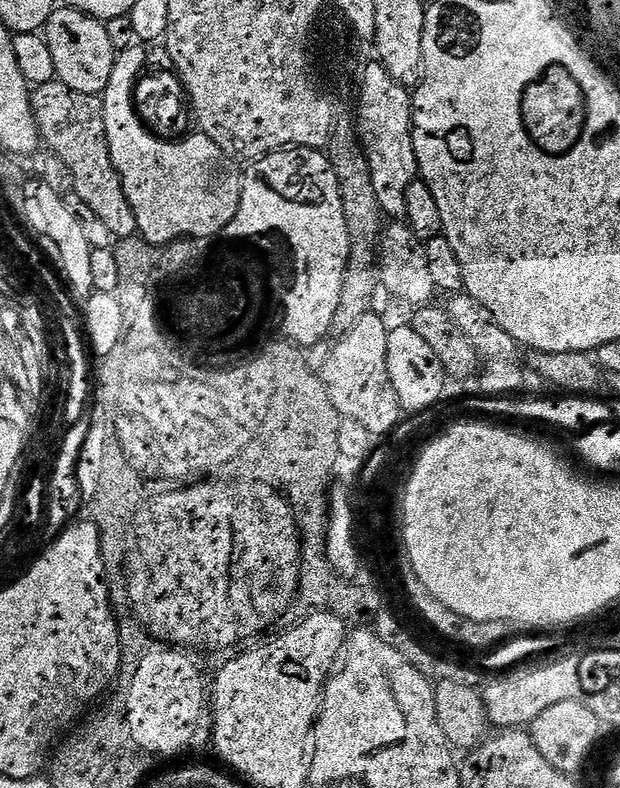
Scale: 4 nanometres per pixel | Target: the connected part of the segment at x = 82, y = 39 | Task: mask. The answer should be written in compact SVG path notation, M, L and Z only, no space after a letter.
M67 6L57 7L44 23L42 35L54 60L56 79L61 80L70 90L95 97L103 93L112 69L112 63L117 58L117 49L112 49L112 36L105 25L77 8Z

